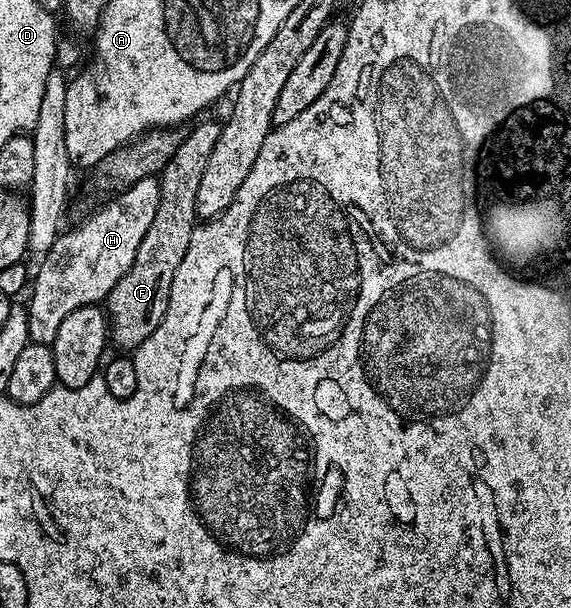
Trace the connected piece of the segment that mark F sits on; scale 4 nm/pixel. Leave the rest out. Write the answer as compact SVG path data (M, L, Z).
M196 123L188 128L189 132L184 132L181 144L175 153L171 153L167 165L161 170L159 209L155 212L155 221L151 221L151 229L147 229L139 244L139 253L135 253L131 269L119 277L115 289L111 289L109 296L103 300L103 310L109 316L112 342L118 343L121 349L136 349L147 341L147 337L156 335L167 313L175 269L179 269L179 261L189 255L191 233L199 227L195 196L199 193L199 184L203 172L207 170L207 160L215 149L215 141L219 141L221 123Z

